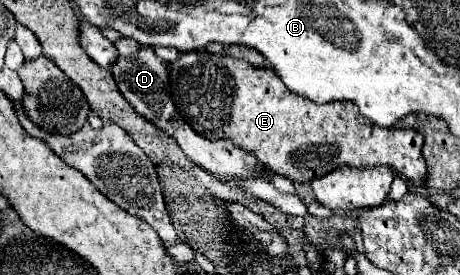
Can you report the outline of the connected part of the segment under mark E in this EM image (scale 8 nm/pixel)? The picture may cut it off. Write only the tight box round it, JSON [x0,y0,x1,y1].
[169,51,427,185]

